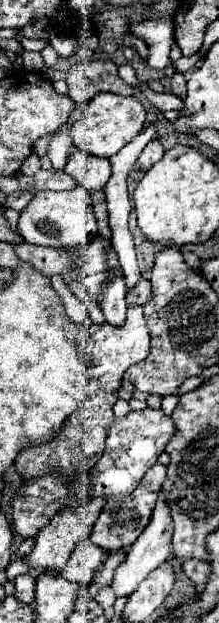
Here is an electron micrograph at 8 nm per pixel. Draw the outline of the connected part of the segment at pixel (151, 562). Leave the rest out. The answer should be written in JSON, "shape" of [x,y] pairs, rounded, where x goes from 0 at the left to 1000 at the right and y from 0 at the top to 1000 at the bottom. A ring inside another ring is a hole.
{"shape":[[[721,798],[721,807],[703,814],[676,846],[648,852],[648,859],[594,878],[575,900],[539,910],[539,917],[521,923],[511,945],[521,945],[530,958],[584,958],[694,913],[740,907],[758,897],[785,897],[785,872],[776,868],[785,868],[785,830],[767,830],[767,811],[749,811],[749,798]]]}

